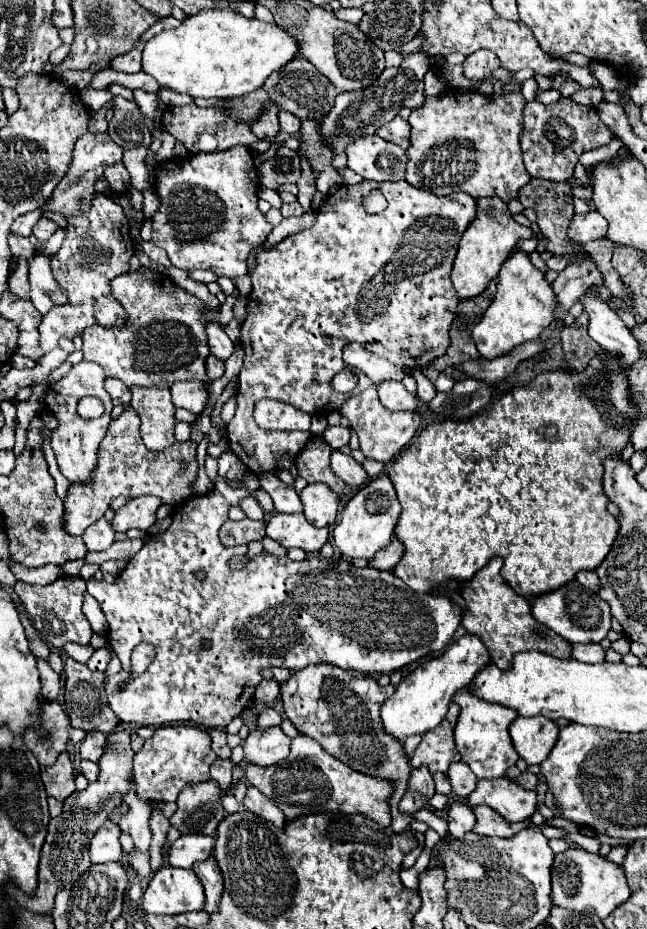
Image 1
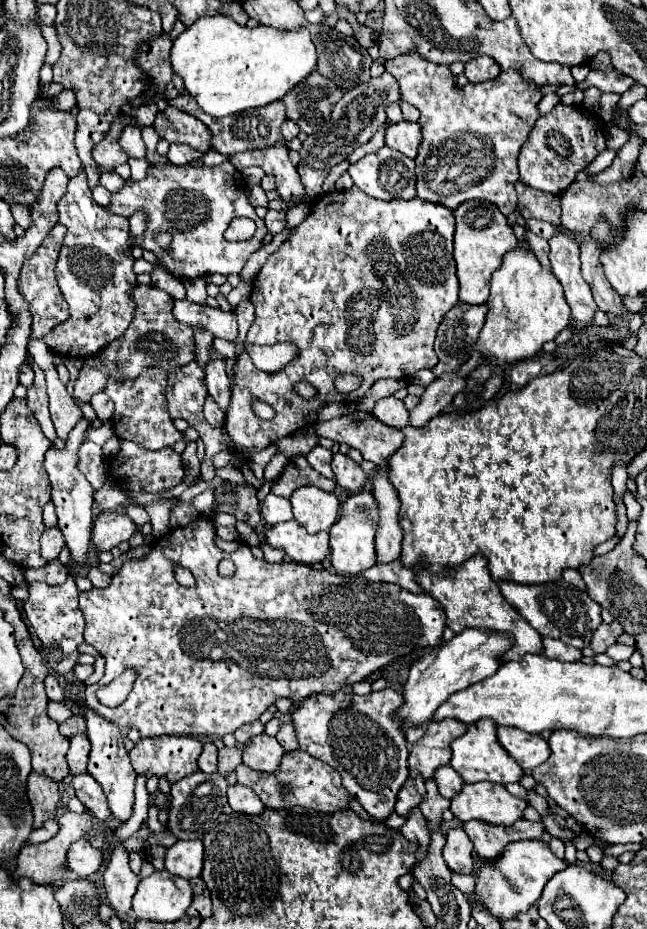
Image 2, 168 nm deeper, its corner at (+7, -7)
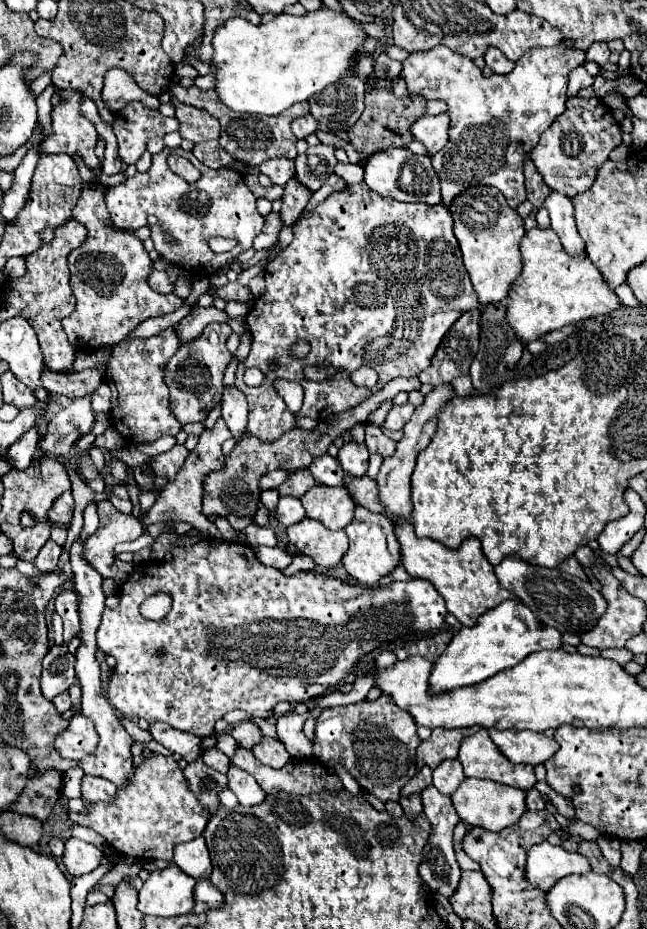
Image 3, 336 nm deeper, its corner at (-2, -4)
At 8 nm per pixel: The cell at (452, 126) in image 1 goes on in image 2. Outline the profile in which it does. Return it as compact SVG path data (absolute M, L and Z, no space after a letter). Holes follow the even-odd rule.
M406 54L384 64L400 86L400 100L420 110L424 142L416 156L416 190L426 202L440 202L454 210L466 200L490 200L508 216L516 208L514 182L518 154L540 118L540 86L528 82L520 70L504 70L496 80L458 86L446 64L426 62L420 54Z

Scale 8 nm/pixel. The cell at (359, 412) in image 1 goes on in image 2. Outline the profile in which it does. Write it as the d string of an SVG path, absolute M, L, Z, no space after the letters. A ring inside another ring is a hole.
M352 412L352 414L346 414L346 416L340 416L340 418L334 418L334 420L328 420L328 422L316 422L316 434L320 438L330 438L332 442L336 444L348 444L356 450L360 450L360 454L364 456L364 460L370 460L374 462L376 466L382 466L388 462L388 458L402 446L404 442L404 434L398 430L398 428L390 428L382 422L378 422L372 414L368 412Z

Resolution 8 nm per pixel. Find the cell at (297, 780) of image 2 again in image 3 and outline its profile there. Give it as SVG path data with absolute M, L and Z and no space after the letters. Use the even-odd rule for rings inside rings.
M237 749L235 751L235 757L231 759L233 765L237 765L239 769L251 773L257 783L261 785L261 789L267 793L267 795L275 795L279 791L285 791L285 793L295 793L295 795L309 795L309 793L323 793L323 791L331 791L331 793L341 793L345 787L341 783L341 779L331 773L327 769L327 765L317 759L317 757L303 757L303 759L295 759L295 761L289 761L285 767L281 769L271 769L271 767L265 767L263 763L259 763L251 751L245 751L245 749Z

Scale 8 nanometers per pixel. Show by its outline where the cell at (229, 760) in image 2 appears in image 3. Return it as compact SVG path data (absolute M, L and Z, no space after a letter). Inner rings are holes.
M243 721L243 723L235 725L233 731L231 731L231 735L233 735L233 739L237 741L237 747L245 747L245 749L249 749L249 751L251 751L251 749L259 743L259 739L261 739L259 727L257 727L255 723L251 723L251 721Z

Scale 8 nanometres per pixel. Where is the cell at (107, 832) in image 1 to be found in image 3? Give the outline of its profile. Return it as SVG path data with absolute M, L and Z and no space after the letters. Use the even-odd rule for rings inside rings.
M69 839L65 843L65 855L63 855L63 865L69 871L69 875L79 877L85 873L91 873L101 865L103 851L97 849L95 845L89 845L79 839Z

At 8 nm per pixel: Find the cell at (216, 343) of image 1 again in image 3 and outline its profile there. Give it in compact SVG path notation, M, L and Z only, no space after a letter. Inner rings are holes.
M225 385L223 387L223 399L221 399L221 417L225 419L227 427L231 429L233 437L245 433L247 425L247 401L239 387Z

